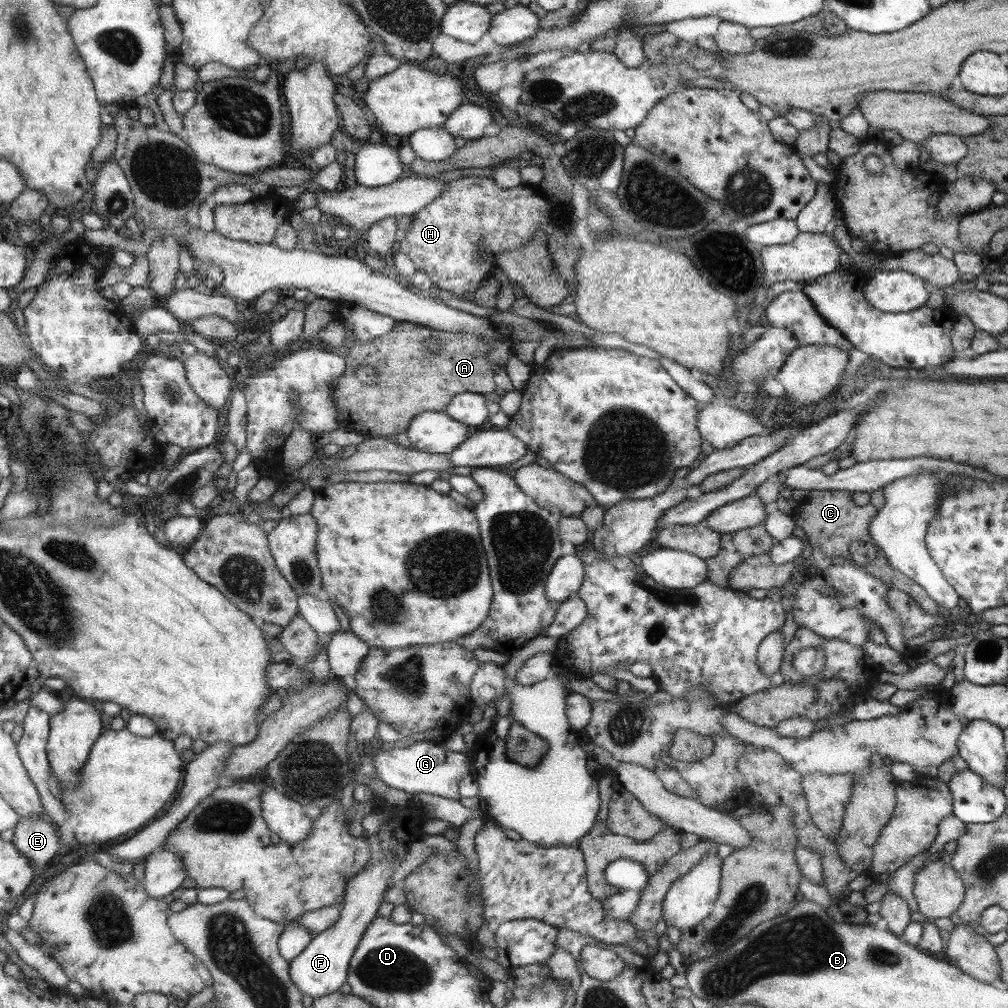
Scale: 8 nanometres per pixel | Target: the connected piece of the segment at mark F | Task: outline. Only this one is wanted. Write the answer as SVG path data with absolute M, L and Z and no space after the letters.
M386 856L380 862L376 862L367 868L363 867L361 871L347 881L338 922L326 928L325 931L313 935L308 946L301 950L299 956L295 956L289 962L290 980L294 982L299 992L305 996L311 996L315 1000L337 991L346 982L351 956L354 955L359 940L363 938L363 931L366 929L367 923L377 915L375 910L377 910L377 904L381 902L381 892L388 888L385 886L385 880L397 868L399 862L401 862L401 858Z

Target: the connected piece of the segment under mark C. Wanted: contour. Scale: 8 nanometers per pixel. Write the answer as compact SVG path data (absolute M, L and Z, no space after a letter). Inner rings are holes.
M833 490L813 491L804 501L797 502L794 508L788 510L794 526L805 533L811 548L813 564L821 571L829 568L836 556L844 562L854 564L849 557L847 546L852 541L870 542L867 526L876 512L877 509L871 504L855 506L851 502L851 493Z

